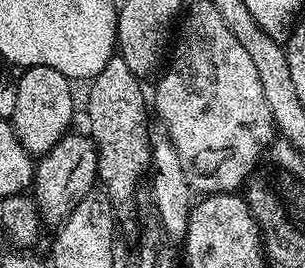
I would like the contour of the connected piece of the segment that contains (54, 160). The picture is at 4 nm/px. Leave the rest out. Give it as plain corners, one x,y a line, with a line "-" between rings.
68,131
48,153
42,154
38,158
35,167
33,196
35,198
35,206
39,208
39,216
44,226
52,225
52,227
58,227
62,225
67,220
67,216
77,207
77,203
81,203
84,197
94,190
91,188
97,185
97,151
95,150
95,143
86,132
75,132

